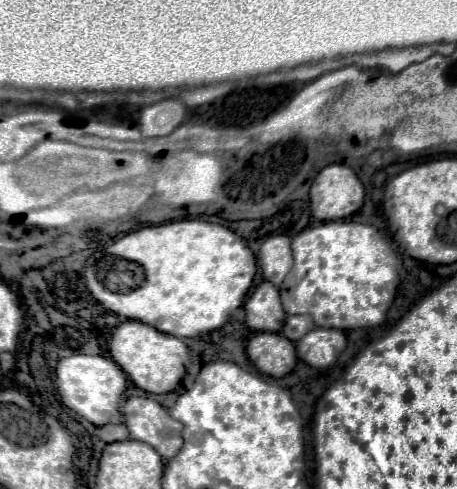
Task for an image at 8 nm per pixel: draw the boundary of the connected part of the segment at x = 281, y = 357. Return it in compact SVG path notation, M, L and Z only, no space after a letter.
M254 334L246 346L248 358L268 376L282 378L296 366L294 344L282 334Z

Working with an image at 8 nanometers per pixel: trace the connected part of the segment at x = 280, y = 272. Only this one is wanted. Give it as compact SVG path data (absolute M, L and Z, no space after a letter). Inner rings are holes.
M278 234L270 236L262 246L260 246L260 266L262 274L268 282L280 286L284 276L292 268L292 250L290 250L290 236Z

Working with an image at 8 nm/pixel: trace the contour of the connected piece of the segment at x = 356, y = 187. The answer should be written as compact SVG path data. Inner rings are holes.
M330 164L312 182L310 210L316 220L342 220L356 214L364 202L364 186L352 168Z

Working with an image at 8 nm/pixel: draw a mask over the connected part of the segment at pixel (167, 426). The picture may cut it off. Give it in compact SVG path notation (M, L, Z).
M128 398L122 414L130 438L150 444L164 460L174 458L182 448L182 424L158 402L150 398Z

